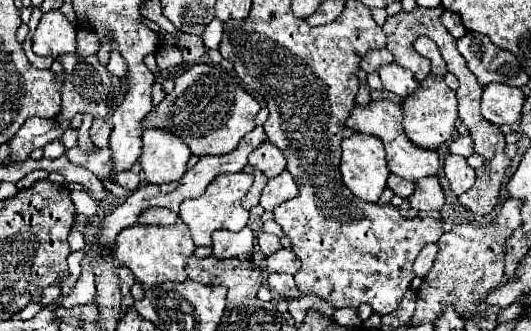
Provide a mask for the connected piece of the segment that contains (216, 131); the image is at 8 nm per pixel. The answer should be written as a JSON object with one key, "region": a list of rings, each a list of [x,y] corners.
{"region":[[[197,63],[175,79],[175,89],[143,119],[143,129],[163,129],[181,137],[197,157],[223,155],[231,153],[239,139],[255,127],[257,111],[259,103],[231,75],[219,67]]]}

